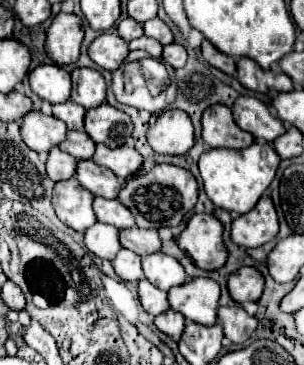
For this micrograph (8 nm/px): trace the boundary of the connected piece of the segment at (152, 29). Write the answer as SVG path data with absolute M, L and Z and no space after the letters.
M161 18L147 20L147 22L143 24L143 28L145 28L145 36L159 40L163 46L173 42L173 32L171 32L171 28L169 28Z

